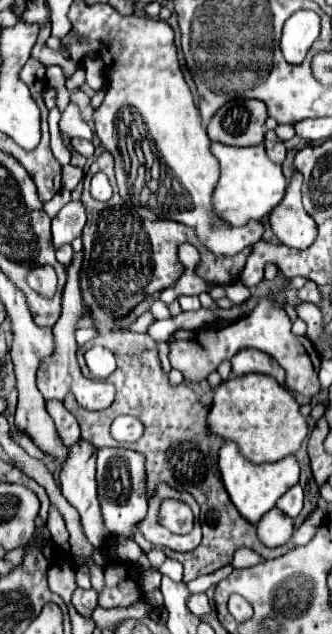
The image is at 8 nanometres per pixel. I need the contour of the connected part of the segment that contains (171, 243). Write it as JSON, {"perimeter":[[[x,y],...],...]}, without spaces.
{"perimeter":[[[105,151],[87,171],[85,175],[85,189],[81,201],[87,209],[87,225],[83,229],[85,249],[83,249],[83,265],[81,265],[81,295],[87,307],[89,317],[95,323],[97,337],[91,343],[99,343],[117,359],[117,369],[109,375],[117,389],[115,401],[111,407],[103,411],[87,411],[83,409],[73,395],[65,397],[65,409],[75,415],[81,427],[81,439],[89,441],[95,449],[103,447],[123,447],[125,443],[115,443],[109,435],[109,427],[115,417],[119,415],[133,415],[145,425],[145,435],[139,443],[127,445],[141,455],[145,455],[145,469],[147,469],[147,499],[155,495],[159,483],[167,483],[173,489],[189,491],[195,499],[199,499],[201,507],[201,525],[203,525],[203,543],[191,553],[175,553],[171,549],[163,549],[167,557],[177,559],[185,567],[185,583],[197,579],[199,575],[207,575],[217,571],[219,567],[233,561],[233,553],[239,547],[249,547],[259,553],[263,559],[275,559],[279,555],[289,553],[295,549],[293,543],[269,549],[265,547],[259,537],[255,525],[245,521],[245,517],[235,509],[231,503],[219,471],[219,449],[225,443],[223,437],[209,433],[207,415],[209,405],[203,405],[191,385],[181,383],[173,387],[169,383],[167,373],[159,365],[157,343],[147,333],[133,333],[125,331],[115,315],[129,315],[135,305],[139,305],[145,297],[155,291],[163,291],[171,287],[183,273],[183,263],[177,257],[177,249],[183,243],[197,245],[195,231],[187,225],[169,219],[147,221],[141,219],[135,209],[125,205],[125,201],[117,193],[117,185],[113,185],[113,197],[107,203],[99,203],[89,195],[89,181],[91,177],[103,171],[115,183],[113,171],[113,157]]]}

